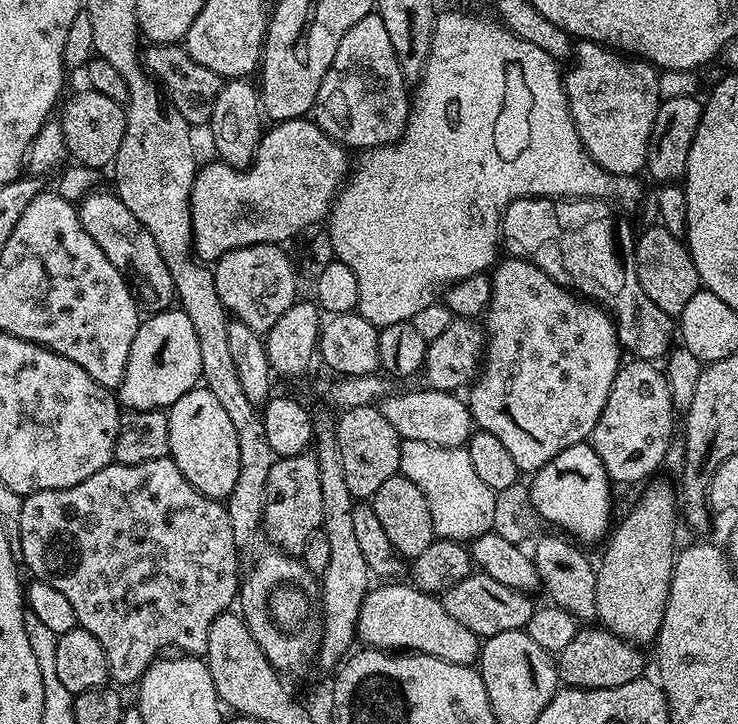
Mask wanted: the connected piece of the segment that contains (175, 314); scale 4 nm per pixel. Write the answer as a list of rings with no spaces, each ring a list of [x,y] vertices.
[[[179,310],[154,312],[145,315],[137,328],[134,342],[130,345],[125,376],[118,387],[118,399],[125,409],[167,410],[182,394],[197,387],[202,380],[202,354],[194,325]]]

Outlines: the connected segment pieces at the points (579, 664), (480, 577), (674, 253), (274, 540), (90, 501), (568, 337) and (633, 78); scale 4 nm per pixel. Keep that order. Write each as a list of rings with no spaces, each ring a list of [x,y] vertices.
[[[584,626],[574,634],[574,638],[558,654],[558,676],[569,688],[593,688],[602,690],[603,688],[613,688],[614,686],[626,686],[626,682],[634,682],[645,675],[644,656],[639,647],[629,644],[620,636],[614,635],[603,626]]]
[[[479,570],[473,571],[449,588],[443,593],[442,599],[446,614],[450,614],[457,622],[462,622],[462,626],[474,630],[474,634],[481,638],[506,634],[506,630],[527,629],[534,611],[533,597],[529,593],[514,590],[502,582],[494,582],[494,578]]]
[[[648,226],[644,233],[636,236],[636,269],[638,282],[642,290],[646,290],[650,302],[654,302],[658,310],[666,310],[666,314],[673,318],[679,318],[682,310],[686,310],[686,302],[690,302],[690,298],[702,288],[687,243],[659,226]]]
[[[306,451],[297,456],[277,458],[274,466],[270,466],[264,499],[262,531],[268,541],[286,553],[300,554],[303,553],[308,539],[321,531],[323,523],[322,481],[315,455]]]
[[[168,456],[147,460],[141,464],[107,464],[98,474],[90,474],[86,482],[78,482],[78,486],[59,488],[58,490],[42,490],[24,497],[22,514],[20,515],[20,541],[22,542],[23,563],[33,573],[35,579],[54,586],[54,590],[62,590],[62,594],[74,609],[79,627],[90,630],[94,638],[102,646],[106,654],[106,666],[109,677],[117,685],[139,685],[140,679],[156,659],[167,650],[176,648],[177,653],[187,654],[197,658],[203,657],[208,650],[208,635],[214,618],[229,611],[237,603],[242,575],[242,561],[234,542],[234,529],[230,527],[230,514],[227,507],[219,500],[211,500],[202,495],[178,470],[178,466]]]
[[[515,258],[501,259],[491,269],[490,279],[492,293],[490,294],[488,311],[482,320],[482,327],[486,333],[484,358],[482,367],[471,385],[470,391],[467,393],[469,396],[466,396],[466,403],[469,410],[472,411],[475,427],[479,431],[494,434],[494,438],[499,438],[502,441],[502,446],[506,446],[508,453],[514,457],[514,462],[520,467],[521,473],[535,474],[539,468],[546,466],[552,458],[562,454],[562,450],[566,450],[575,444],[585,443],[591,437],[594,426],[606,406],[606,398],[610,398],[610,386],[614,386],[614,378],[618,374],[620,367],[622,367],[620,339],[616,333],[615,322],[601,305],[589,302],[569,290],[565,285],[554,282],[554,278],[550,278],[550,274],[538,270],[538,266],[534,266],[530,262]]]
[[[576,40],[568,66],[562,76],[564,93],[578,138],[588,156],[594,158],[602,170],[615,176],[643,173],[654,118],[662,99],[661,73],[656,65],[593,40]]]

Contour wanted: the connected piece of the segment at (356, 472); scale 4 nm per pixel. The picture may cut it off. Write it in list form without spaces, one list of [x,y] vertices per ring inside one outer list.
[[[367,404],[345,408],[336,420],[336,441],[342,454],[342,470],[346,470],[346,486],[357,501],[367,501],[386,482],[400,472],[401,438],[386,422],[379,407]]]

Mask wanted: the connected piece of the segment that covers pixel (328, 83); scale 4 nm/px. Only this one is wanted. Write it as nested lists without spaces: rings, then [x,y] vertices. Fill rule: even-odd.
[[[373,12],[356,22],[339,42],[334,62],[331,63],[326,76],[322,78],[312,118],[328,137],[350,150],[353,150],[352,148],[367,150],[392,144],[399,140],[408,124],[411,105],[406,90],[408,86],[401,72],[401,66],[398,65],[397,55],[394,54],[390,34],[387,33],[381,16]]]

